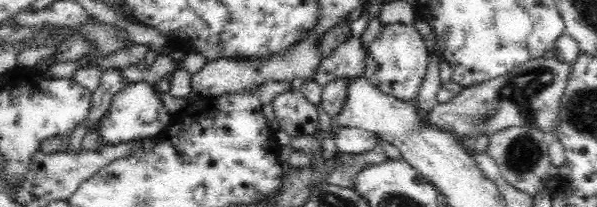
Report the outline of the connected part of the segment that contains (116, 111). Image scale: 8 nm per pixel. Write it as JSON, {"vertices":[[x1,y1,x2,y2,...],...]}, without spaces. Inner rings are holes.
{"vertices":[[146,82,132,83,115,95,105,114,96,122,96,134,102,146,153,138,167,126,171,115,155,95,153,87,155,89,155,85]]}

